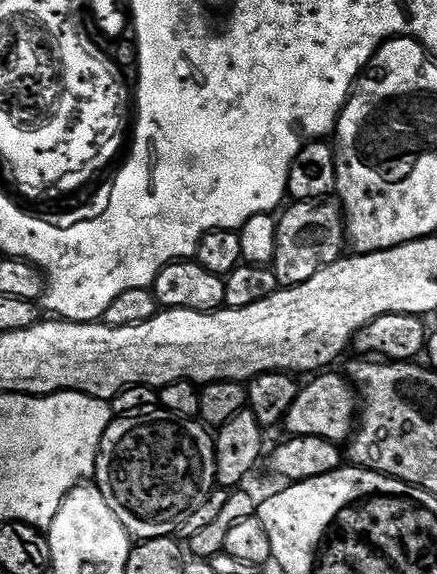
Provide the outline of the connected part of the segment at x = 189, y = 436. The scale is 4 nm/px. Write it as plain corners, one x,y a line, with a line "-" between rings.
164,410
156,414
117,416
107,426
101,439
95,483
103,498
107,498
107,506
115,510
115,518
123,522
134,541
173,536
215,491
217,450
214,437
200,419
173,416

